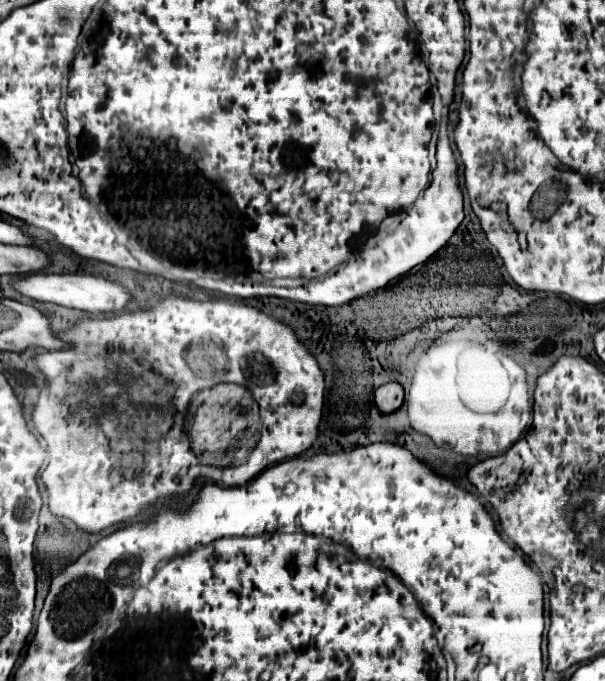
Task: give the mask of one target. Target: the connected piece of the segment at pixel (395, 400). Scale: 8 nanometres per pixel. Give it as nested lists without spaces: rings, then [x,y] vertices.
[[[398,382],[382,384],[382,386],[376,388],[376,392],[374,392],[374,402],[376,402],[378,410],[384,412],[384,414],[396,412],[396,410],[402,406],[402,400],[404,400],[404,388],[402,388],[402,384],[398,384]]]

